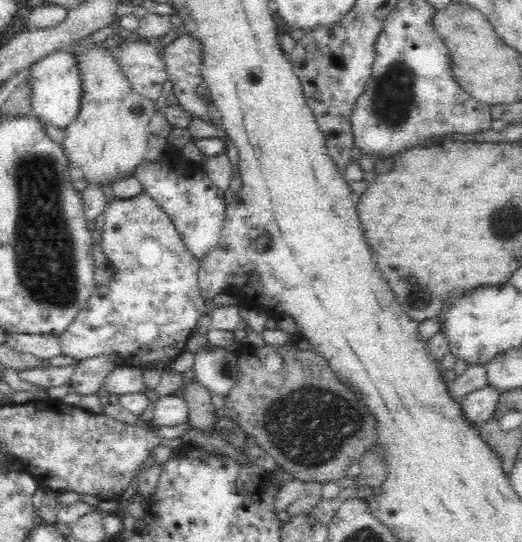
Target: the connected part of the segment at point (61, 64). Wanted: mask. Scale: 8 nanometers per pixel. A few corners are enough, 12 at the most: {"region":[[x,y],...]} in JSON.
{"region":[[74,54],[38,59],[27,82],[39,121],[65,129],[83,83]]}

